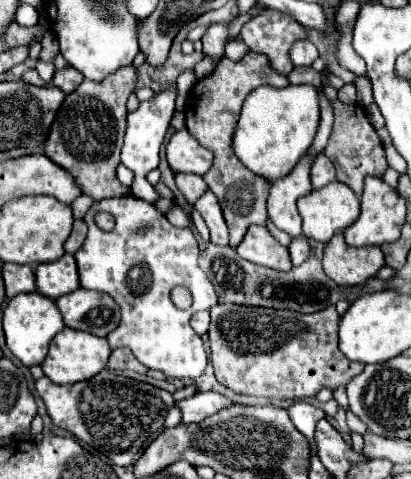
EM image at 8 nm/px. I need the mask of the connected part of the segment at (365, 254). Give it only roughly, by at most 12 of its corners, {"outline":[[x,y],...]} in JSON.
{"outline":[[336,232],[322,266],[340,286],[358,286],[384,266],[378,246],[352,248]]}

